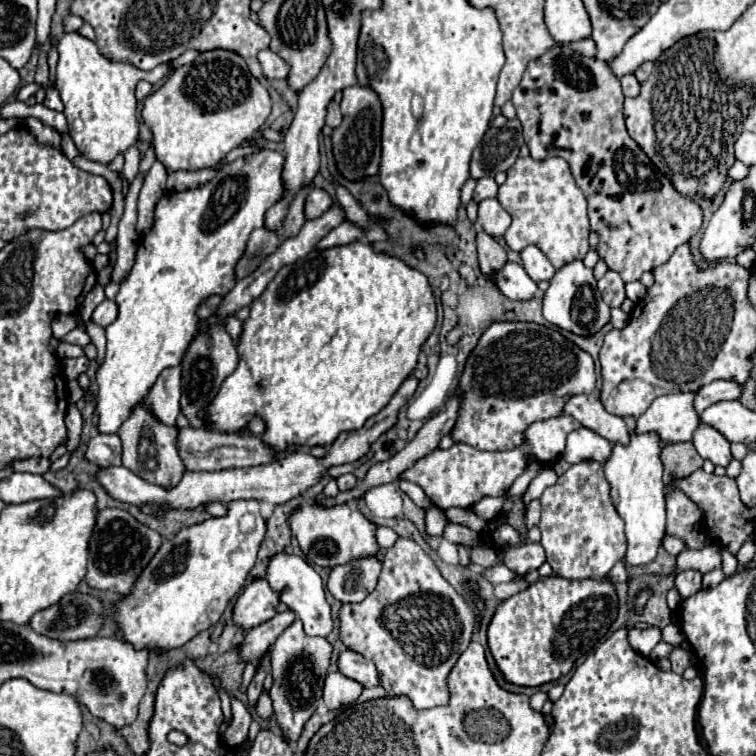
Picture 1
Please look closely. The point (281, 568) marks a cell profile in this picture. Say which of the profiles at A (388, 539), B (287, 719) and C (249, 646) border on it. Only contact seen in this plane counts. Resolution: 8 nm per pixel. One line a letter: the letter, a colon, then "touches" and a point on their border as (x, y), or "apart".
A: apart
B: touches (306, 633)
C: touches (293, 612)

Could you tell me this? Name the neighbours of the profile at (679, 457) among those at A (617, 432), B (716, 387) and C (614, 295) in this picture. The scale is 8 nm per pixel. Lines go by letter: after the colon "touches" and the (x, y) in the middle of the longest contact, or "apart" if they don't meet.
A: apart
B: apart
C: apart

